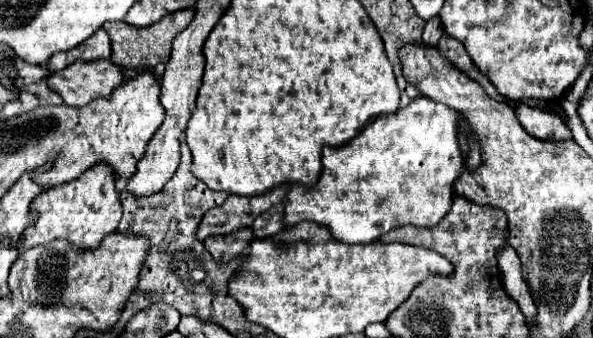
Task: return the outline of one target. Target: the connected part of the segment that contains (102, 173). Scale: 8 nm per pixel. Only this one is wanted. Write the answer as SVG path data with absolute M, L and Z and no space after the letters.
M102 161L86 169L76 181L68 181L36 195L32 201L32 209L36 209L40 217L24 231L26 249L32 245L48 243L52 239L68 239L76 247L96 249L104 235L118 229L118 221L122 217L120 195L116 189L116 173L108 163Z

